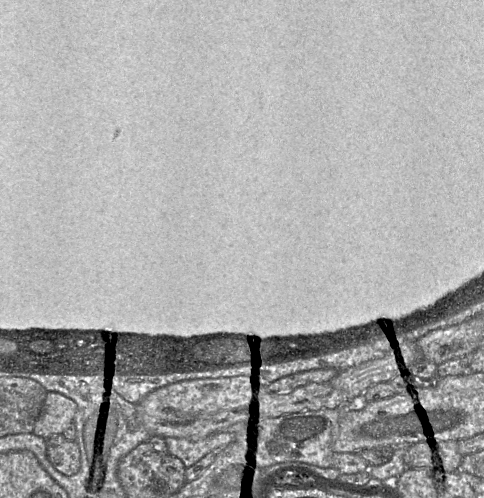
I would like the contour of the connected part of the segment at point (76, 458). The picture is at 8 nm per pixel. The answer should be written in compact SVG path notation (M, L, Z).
M62 434L46 439L47 458L63 475L72 476L80 469L80 450L75 441L66 440Z

